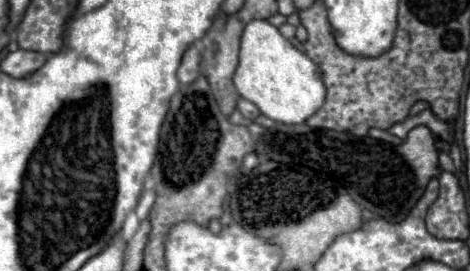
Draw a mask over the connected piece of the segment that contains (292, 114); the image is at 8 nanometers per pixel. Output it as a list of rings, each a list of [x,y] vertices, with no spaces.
[[[253,20],[245,26],[233,82],[241,98],[253,102],[261,114],[281,124],[303,124],[325,102],[325,86],[317,64],[283,38],[269,20]]]

